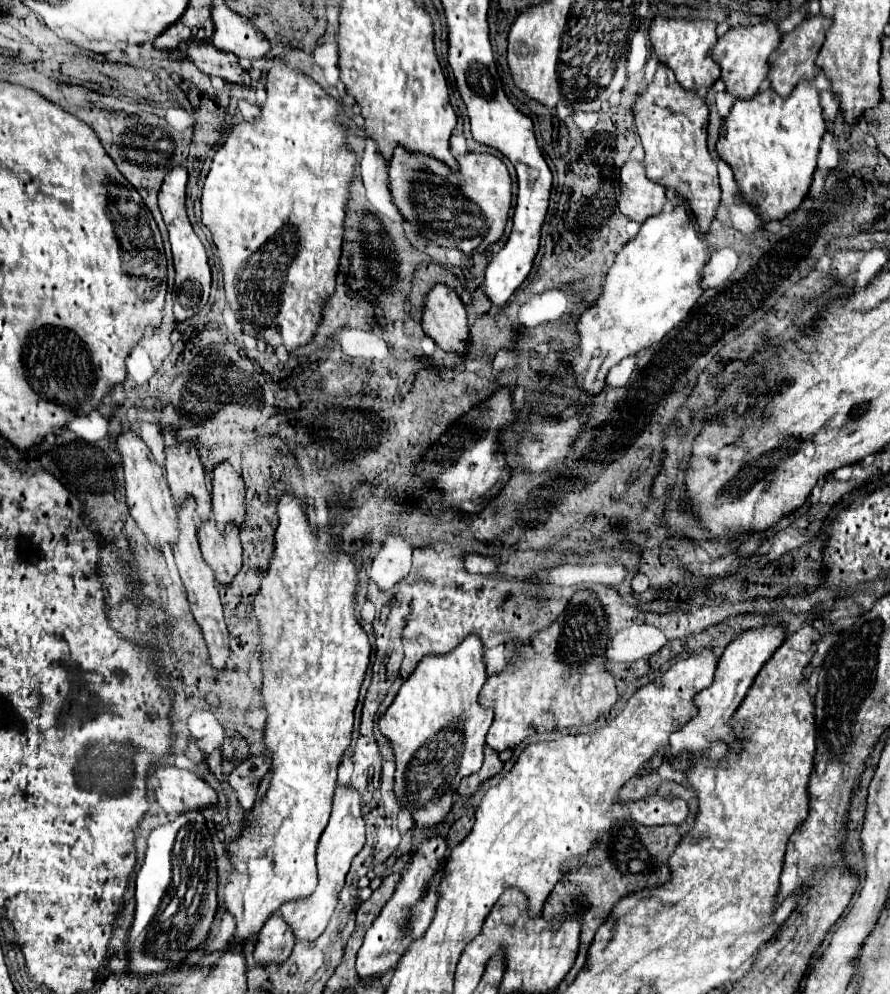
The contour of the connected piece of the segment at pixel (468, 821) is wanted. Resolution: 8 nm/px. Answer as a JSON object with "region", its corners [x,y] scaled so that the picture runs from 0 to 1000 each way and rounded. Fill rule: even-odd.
{"region":[[[518,822],[518,824],[513,824],[509,830],[507,830],[507,834],[504,834],[504,840],[502,840],[502,846],[504,846],[504,852],[509,852],[509,850],[513,850],[513,848],[518,848],[525,840],[527,840],[527,836],[529,836],[529,832],[531,832],[531,822]]]}

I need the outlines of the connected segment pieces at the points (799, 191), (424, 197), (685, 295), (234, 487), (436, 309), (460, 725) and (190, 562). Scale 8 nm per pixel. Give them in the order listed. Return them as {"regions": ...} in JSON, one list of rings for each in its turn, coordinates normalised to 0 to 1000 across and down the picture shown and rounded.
{"regions":[[[[900,84],[891,90],[891,94],[884,100],[878,100],[866,90],[851,94],[848,100],[830,100],[826,102],[819,118],[815,120],[815,130],[817,134],[815,140],[808,140],[806,154],[824,170],[835,202],[853,212],[857,226],[862,226],[864,222],[880,222],[889,212],[893,212],[900,206],[918,168],[918,154],[922,138],[927,134],[927,120],[922,116],[920,94],[909,84]]],[[[453,148],[444,150],[444,156],[437,164],[437,184],[442,202],[453,214],[453,218],[469,226],[471,232],[496,248],[513,248],[525,255],[543,255],[549,246],[558,244],[567,234],[567,224],[574,210],[574,178],[567,164],[549,154],[525,154],[516,158],[518,172],[504,172],[502,166],[484,160],[480,156],[462,156]]],[[[767,206],[754,214],[745,212],[727,220],[716,238],[693,255],[680,277],[673,301],[653,315],[648,323],[648,349],[628,353],[628,363],[637,369],[637,377],[648,389],[657,391],[660,397],[675,395],[689,367],[740,345],[749,333],[761,329],[790,295],[785,283],[797,259],[799,253],[785,232],[779,230],[779,222]]],[[[257,466],[244,468],[239,474],[239,520],[244,524],[244,530],[251,532],[257,526],[264,526],[266,530],[275,524],[275,490],[271,476],[264,474]]],[[[489,287],[475,307],[475,333],[498,353],[520,357],[529,341],[522,309],[511,293]]],[[[527,639],[507,659],[496,659],[493,663],[475,663],[464,675],[462,683],[451,689],[439,711],[426,721],[426,735],[442,752],[444,764],[444,802],[451,812],[455,812],[466,832],[487,834],[500,826],[509,812],[511,796],[520,782],[536,778],[543,768],[545,739],[554,725],[554,715],[543,713],[536,707],[538,695],[545,689],[545,669],[543,669],[543,649],[536,639]]],[[[210,502],[210,506],[201,506],[201,542],[194,550],[194,558],[197,558],[197,566],[201,570],[203,585],[210,593],[210,597],[212,597],[212,607],[215,607],[217,621],[224,627],[230,649],[235,653],[237,669],[242,673],[251,675],[255,671],[255,663],[257,663],[257,637],[255,637],[255,629],[251,625],[251,611],[248,611],[246,597],[244,597],[244,591],[242,591],[242,578],[239,578],[237,570],[233,570],[233,566],[228,566],[226,554],[224,554],[217,502]]]]}

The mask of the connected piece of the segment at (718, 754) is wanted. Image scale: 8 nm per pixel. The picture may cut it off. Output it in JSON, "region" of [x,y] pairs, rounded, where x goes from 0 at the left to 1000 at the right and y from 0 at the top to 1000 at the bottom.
{"region":[[[810,745],[808,747],[801,747],[799,754],[797,754],[797,764],[801,764],[803,768],[810,766],[810,764],[815,764],[817,760],[819,760],[819,752],[815,747],[810,747]]]}

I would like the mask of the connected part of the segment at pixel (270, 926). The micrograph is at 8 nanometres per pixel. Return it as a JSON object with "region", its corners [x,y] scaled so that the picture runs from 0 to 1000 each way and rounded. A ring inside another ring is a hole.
{"region":[[[304,923],[291,943],[289,943],[289,951],[287,951],[287,967],[296,973],[311,973],[318,967],[322,967],[322,961],[327,959],[331,951],[331,945],[327,941],[327,937],[322,937],[322,931],[318,929],[316,923]]]}

